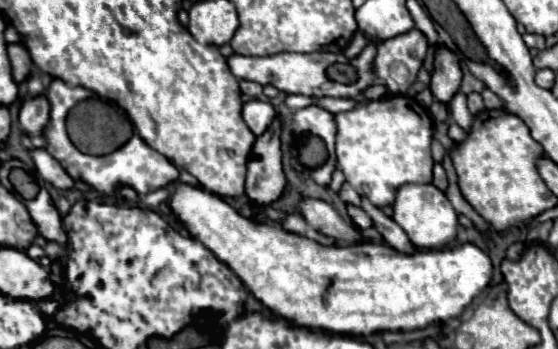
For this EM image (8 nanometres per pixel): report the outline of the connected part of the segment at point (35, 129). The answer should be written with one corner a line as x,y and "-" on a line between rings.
46,96
28,98
22,102
20,108
20,126
30,136
42,134
44,124
48,124
48,116
50,116
50,104

